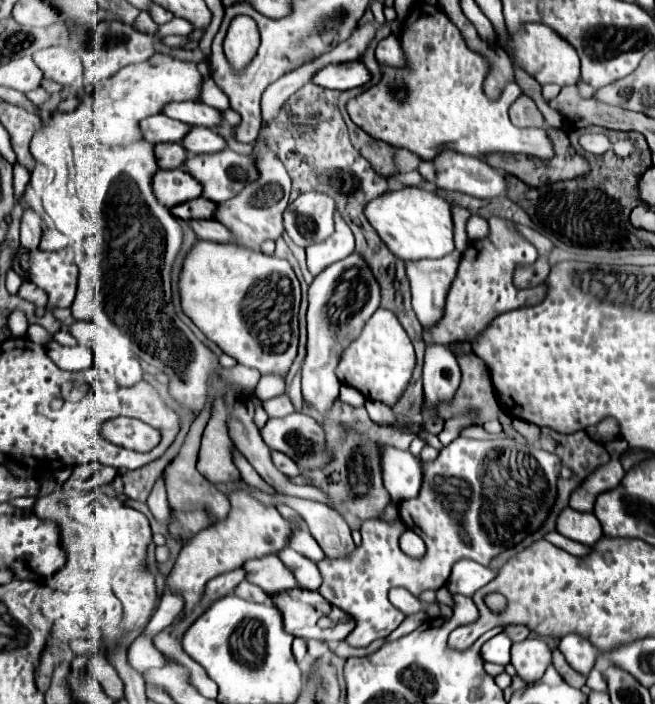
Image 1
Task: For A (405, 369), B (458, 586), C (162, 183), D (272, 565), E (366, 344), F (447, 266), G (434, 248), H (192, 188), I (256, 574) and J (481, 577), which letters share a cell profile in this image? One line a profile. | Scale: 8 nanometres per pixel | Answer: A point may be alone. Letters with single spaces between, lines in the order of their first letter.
A E
B J
C H
D I
F
G

